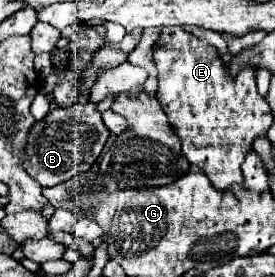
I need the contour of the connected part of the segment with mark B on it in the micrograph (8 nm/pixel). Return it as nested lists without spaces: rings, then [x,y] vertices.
[[[77,102],[63,108],[53,108],[43,122],[35,122],[33,130],[29,132],[29,146],[23,154],[23,166],[27,174],[41,186],[57,186],[81,172],[87,172],[99,158],[107,138],[109,130],[105,128],[93,102]]]

